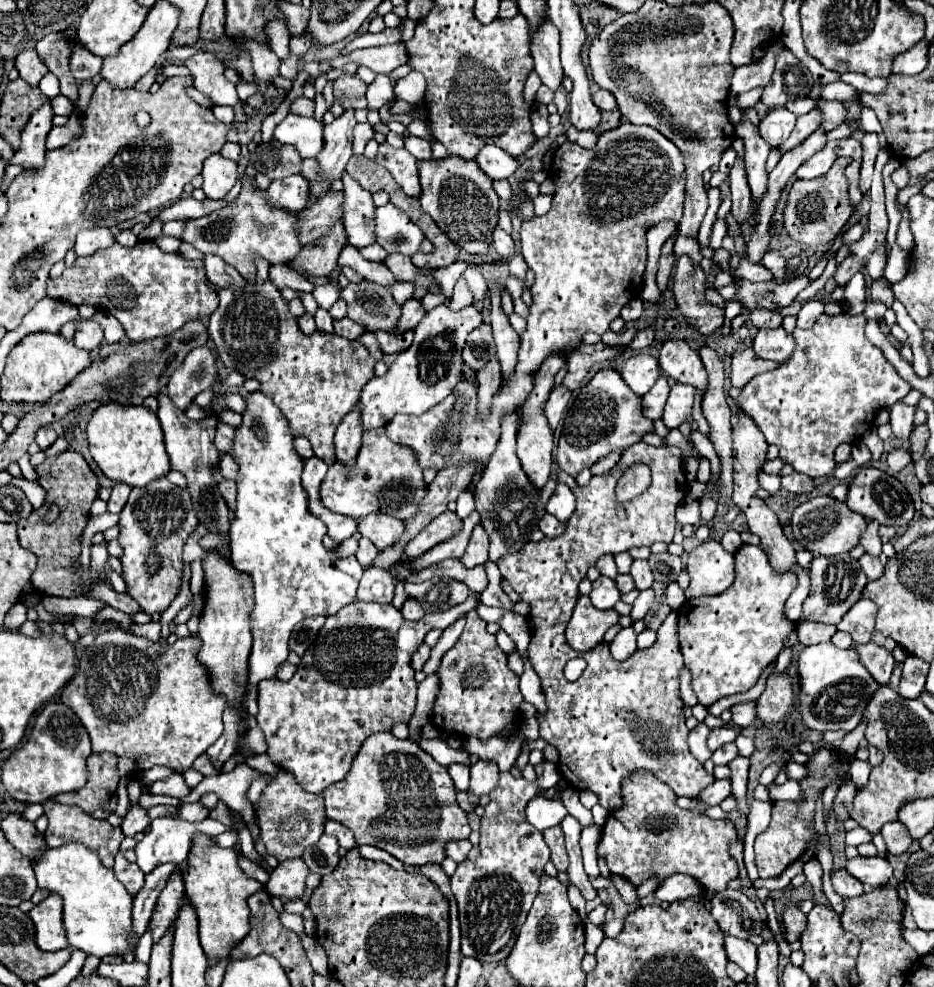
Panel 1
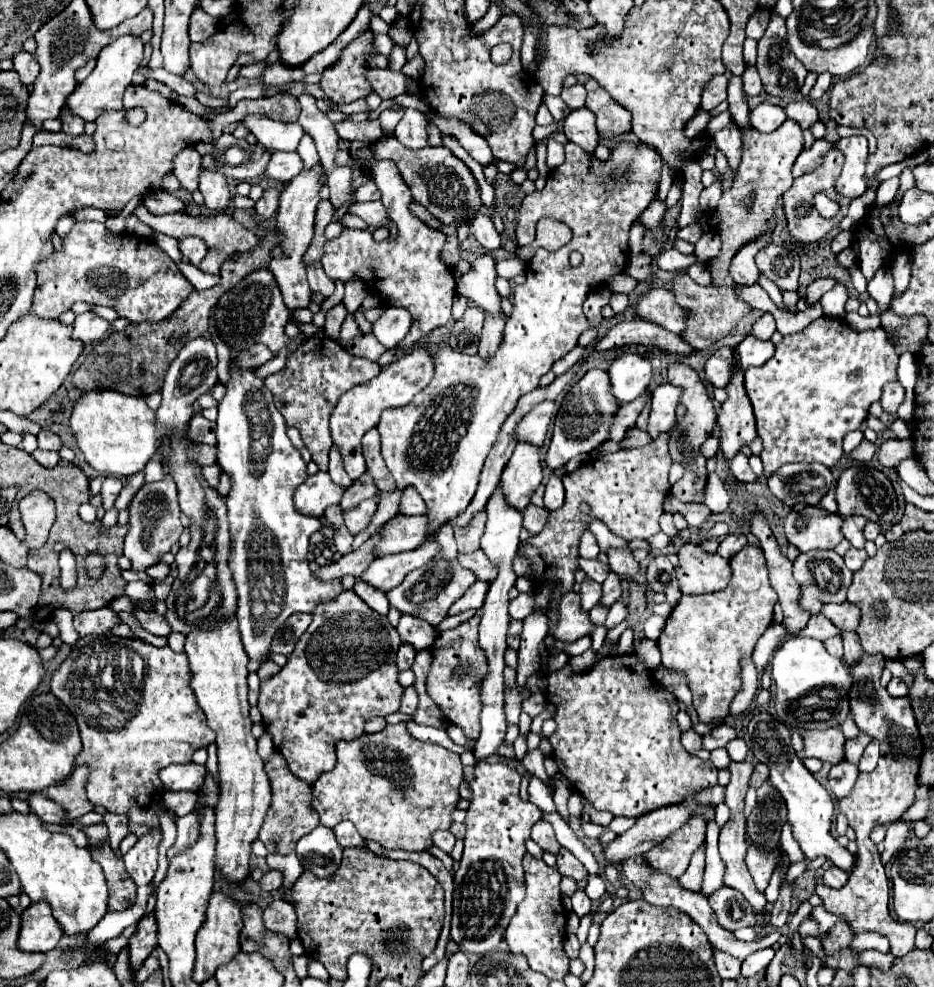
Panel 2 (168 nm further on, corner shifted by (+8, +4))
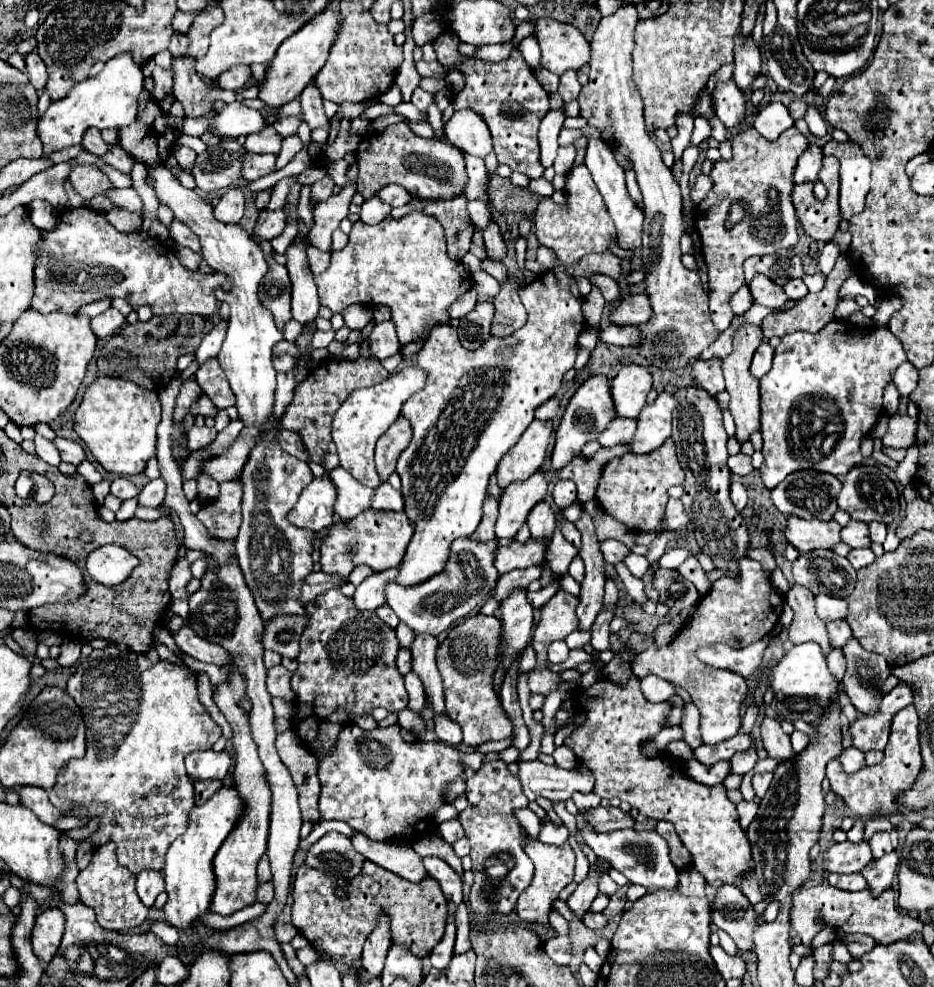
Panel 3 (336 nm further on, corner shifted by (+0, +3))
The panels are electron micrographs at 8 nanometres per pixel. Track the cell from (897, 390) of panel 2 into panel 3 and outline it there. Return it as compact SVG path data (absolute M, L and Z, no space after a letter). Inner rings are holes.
M904 361L898 371L894 373L894 385L900 393L900 397L910 397L910 393L916 389L916 383L918 383L918 371L908 363Z

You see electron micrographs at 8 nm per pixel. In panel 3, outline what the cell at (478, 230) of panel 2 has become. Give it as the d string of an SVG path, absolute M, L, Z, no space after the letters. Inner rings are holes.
M470 201L470 203L468 203L468 215L470 215L470 219L474 221L474 225L476 225L478 229L486 229L486 227L492 223L490 211L488 211L486 205L480 203L480 201Z

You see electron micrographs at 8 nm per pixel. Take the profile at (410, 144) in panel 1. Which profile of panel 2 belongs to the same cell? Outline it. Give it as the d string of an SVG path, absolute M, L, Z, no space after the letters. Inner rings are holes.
M406 108L404 110L404 118L398 122L394 134L396 138L412 150L420 150L424 146L428 146L428 136L426 136L426 116L414 108Z

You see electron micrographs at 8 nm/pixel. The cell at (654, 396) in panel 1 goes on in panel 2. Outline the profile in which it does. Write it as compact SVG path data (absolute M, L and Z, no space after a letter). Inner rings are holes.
M646 390L646 394L642 394L642 398L636 398L634 402L628 402L626 406L620 406L614 420L612 420L612 426L610 426L610 436L608 440L614 440L614 442L620 442L628 428L632 428L636 424L636 418L638 414L642 412L644 404L646 404L646 396L650 396L650 392Z

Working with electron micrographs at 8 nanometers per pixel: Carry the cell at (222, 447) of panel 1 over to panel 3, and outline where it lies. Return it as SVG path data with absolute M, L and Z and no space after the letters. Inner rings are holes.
M204 425L204 427L192 427L192 429L188 431L190 451L196 451L196 449L212 443L212 441L216 439L216 435L218 435L218 431L216 431L214 427L208 427L208 425Z

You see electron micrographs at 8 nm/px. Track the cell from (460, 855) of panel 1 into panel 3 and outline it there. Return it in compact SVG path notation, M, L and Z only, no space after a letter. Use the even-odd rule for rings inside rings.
M458 819L456 821L444 821L444 823L438 825L438 829L440 829L442 839L450 845L454 845L460 837L464 837L464 831L462 831L462 825L460 825Z

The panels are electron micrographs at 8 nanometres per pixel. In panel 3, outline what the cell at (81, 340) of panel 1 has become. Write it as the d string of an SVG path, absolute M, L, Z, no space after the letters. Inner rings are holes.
M108 309L102 315L94 317L92 323L90 323L90 327L92 327L92 331L94 331L94 335L98 339L106 339L106 337L116 335L120 331L122 323L124 323L124 315L118 313L116 309Z

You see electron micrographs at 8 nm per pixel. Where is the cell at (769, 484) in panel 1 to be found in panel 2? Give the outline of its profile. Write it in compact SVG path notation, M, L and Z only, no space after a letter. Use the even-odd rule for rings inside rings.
M738 452L738 454L730 460L730 470L732 470L732 474L734 474L740 482L754 482L754 480L756 480L756 474L754 474L752 468L748 466L748 458L746 458L742 452Z

